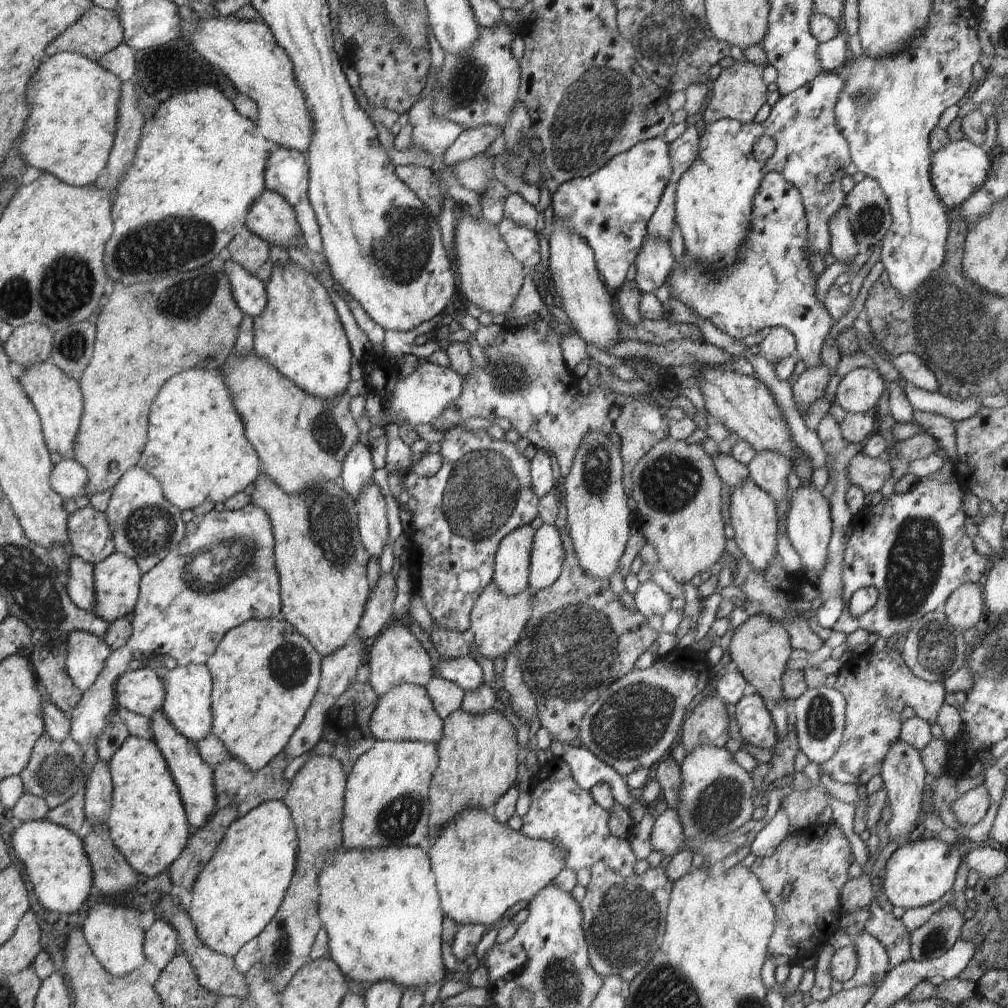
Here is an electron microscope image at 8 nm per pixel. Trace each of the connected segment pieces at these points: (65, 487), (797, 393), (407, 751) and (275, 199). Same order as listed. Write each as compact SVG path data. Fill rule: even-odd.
M64 458L54 465L50 474L50 486L62 499L86 495L88 470L73 458Z
M823 363L807 368L792 387L796 406L808 410L817 399L824 396L830 379L830 370Z
M406 740L402 742L377 741L371 750L362 754L350 775L346 778L345 800L342 816L343 847L374 848L382 846L418 846L426 849L429 844L428 820L430 804L428 800L430 782L438 767L437 744L432 742L416 742Z
M264 190L260 198L250 206L245 218L245 226L271 246L297 248L301 229L296 212L288 202L270 190Z

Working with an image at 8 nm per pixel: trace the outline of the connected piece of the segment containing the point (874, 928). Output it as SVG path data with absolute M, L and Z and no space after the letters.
M876 901L869 907L870 918L863 928L886 948L891 967L911 960L911 934L901 920L880 908Z

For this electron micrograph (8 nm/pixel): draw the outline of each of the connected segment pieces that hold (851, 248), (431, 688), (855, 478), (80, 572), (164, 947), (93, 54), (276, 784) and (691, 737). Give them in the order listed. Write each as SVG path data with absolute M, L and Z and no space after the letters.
M842 206L828 222L830 228L830 253L837 262L842 265L849 265L855 257L861 252L859 245L856 243L848 222L848 208Z
M434 675L425 690L441 720L445 720L462 707L465 692L454 682Z
M859 453L848 464L848 478L852 486L860 486L864 494L882 490L885 481L890 479L892 466L884 457L871 458Z
M73 554L70 555L65 588L70 601L81 610L92 613L92 608L96 608L93 566Z
M162 918L145 932L144 956L162 971L176 956L178 947L176 930Z
M94 5L46 47L46 53L51 57L60 52L76 52L98 61L123 40L124 30L120 18L113 11Z
M282 752L267 766L259 770L248 770L248 766L244 766L244 762L240 762L238 758L229 759L228 762L211 768L214 774L214 789L216 790L216 809L234 804L238 808L238 819L240 819L264 802L282 801L291 785L291 781L287 781L283 777L288 764L286 752Z
M705 697L698 706L689 709L682 724L680 744L690 754L698 746L724 747L731 738L729 715L718 697Z

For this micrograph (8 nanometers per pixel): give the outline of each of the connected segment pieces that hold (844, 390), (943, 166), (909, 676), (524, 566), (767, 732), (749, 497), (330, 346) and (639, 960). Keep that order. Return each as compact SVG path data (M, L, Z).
M861 367L842 378L835 401L848 413L871 413L878 406L886 385L878 370Z
M961 139L958 142L948 142L940 150L932 153L932 166L930 166L930 180L938 198L948 210L961 205L988 180L992 168L993 154L985 146L976 146L974 142Z
M895 647L886 648L873 654L866 651L862 656L849 656L844 666L837 673L836 684L833 689L838 690L846 700L845 728L838 751L830 760L819 765L820 776L828 774L833 780L843 784L852 784L857 787L866 786L872 777L880 775L882 762L890 752L892 744L898 742L901 734L901 713L903 709L911 707L918 718L930 726L937 722L938 712L946 703L946 690L942 683L928 683L917 678L902 660L901 652Z
M520 526L500 542L495 555L492 584L504 596L516 596L530 589L530 552L534 534L532 526Z
M756 694L740 698L734 706L735 718L743 742L760 749L772 749L776 745L776 730L770 707Z
M750 478L744 480L738 486L732 488L730 498L730 522L736 535L734 540L751 568L764 574L768 566L772 566L772 560L779 555L777 545L778 517L777 508L770 494L766 494Z
M295 262L286 266L274 265L265 284L268 294L266 308L260 316L253 318L255 354L260 356L260 360L264 358L264 362L268 362L283 378L288 378L292 384L312 395L312 398L316 396L320 400L336 400L346 396L344 392L351 382L350 370L354 358L342 322L324 286L318 282L316 276L306 272Z
M604 860L591 868L592 880L579 903L590 966L601 978L620 976L622 982L630 983L662 946L674 884L660 867L628 877L620 876Z

